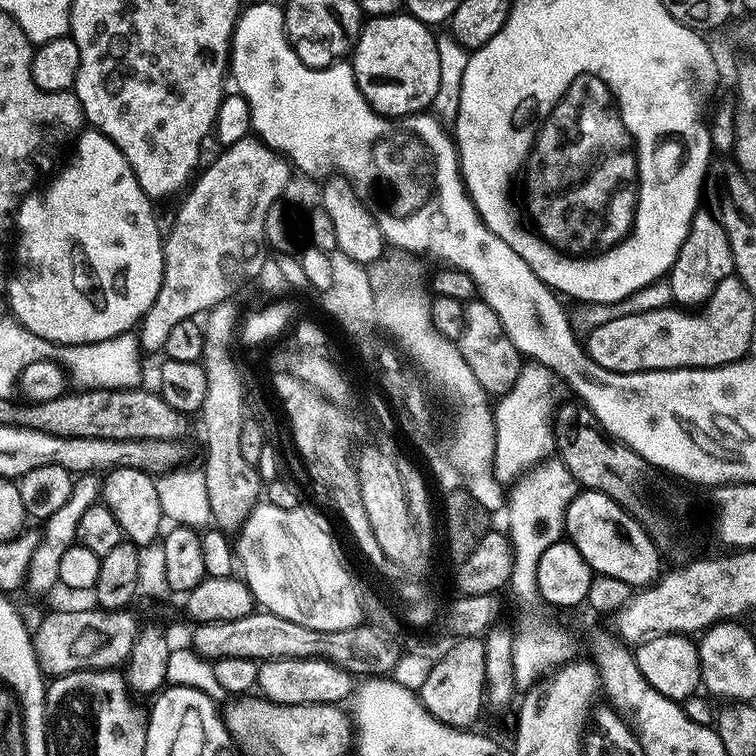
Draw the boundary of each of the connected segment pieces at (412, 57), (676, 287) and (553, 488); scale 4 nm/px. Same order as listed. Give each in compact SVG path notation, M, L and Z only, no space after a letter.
M403 11L393 16L374 16L363 21L360 37L350 56L354 70L354 78L358 82L358 90L366 98L366 102L381 116L399 118L415 116L431 109L434 94L438 94L438 46L436 36L429 25Z
M708 210L697 211L691 230L682 244L678 258L668 275L673 301L684 308L694 308L708 300L718 282L733 275L733 252L719 219Z
M551 456L532 465L513 481L506 498L505 514L507 513L506 524L508 526L506 534L512 548L513 561L508 590L511 590L519 612L518 622L515 622L513 629L511 658L515 689L520 692L535 687L547 672L553 671L563 664L571 663L579 655L575 636L551 616L553 613L550 611L549 605L545 604L541 595L538 594L538 561L547 547L552 546L554 542L563 537L566 510L579 491L579 484L570 474L570 470L567 470L558 456Z

